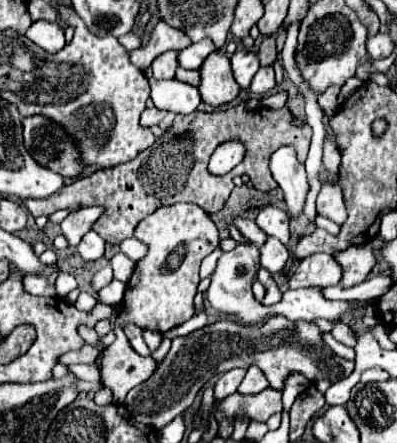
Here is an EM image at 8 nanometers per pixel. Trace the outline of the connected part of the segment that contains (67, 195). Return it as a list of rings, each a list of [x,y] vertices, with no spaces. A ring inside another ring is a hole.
[[[238,102],[236,108],[218,110],[218,112],[192,112],[190,116],[176,116],[170,130],[164,134],[166,138],[154,144],[152,148],[140,152],[130,162],[108,170],[96,170],[90,176],[76,178],[72,184],[66,184],[56,196],[48,196],[44,200],[24,200],[26,208],[32,216],[48,216],[60,208],[76,208],[76,206],[102,206],[104,216],[96,220],[92,230],[100,234],[110,244],[120,244],[122,240],[134,234],[136,224],[152,214],[156,208],[170,202],[192,202],[198,204],[204,212],[216,214],[222,210],[224,202],[232,192],[234,176],[250,176],[252,186],[268,192],[276,188],[276,180],[268,168],[270,156],[280,146],[292,146],[298,154],[300,162],[306,162],[306,152],[312,140],[312,130],[308,124],[296,126],[294,114],[288,106],[280,110],[256,108],[254,112],[246,108],[246,102]],[[224,140],[240,140],[248,150],[244,160],[232,168],[224,176],[212,176],[208,172],[208,158],[218,144]]]

